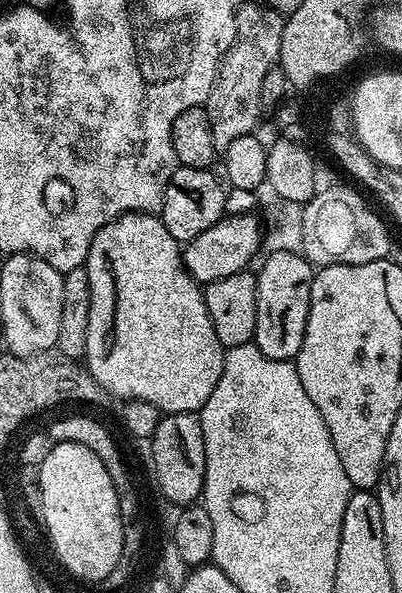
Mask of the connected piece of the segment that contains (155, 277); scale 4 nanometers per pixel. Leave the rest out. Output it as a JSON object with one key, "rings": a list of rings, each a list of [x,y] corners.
{"rings":[[[124,213],[94,235],[82,268],[88,276],[88,322],[82,361],[89,376],[113,398],[154,403],[161,414],[199,414],[214,387],[218,387],[226,350],[214,335],[200,282],[186,271],[181,242],[166,231],[157,214]]]}

